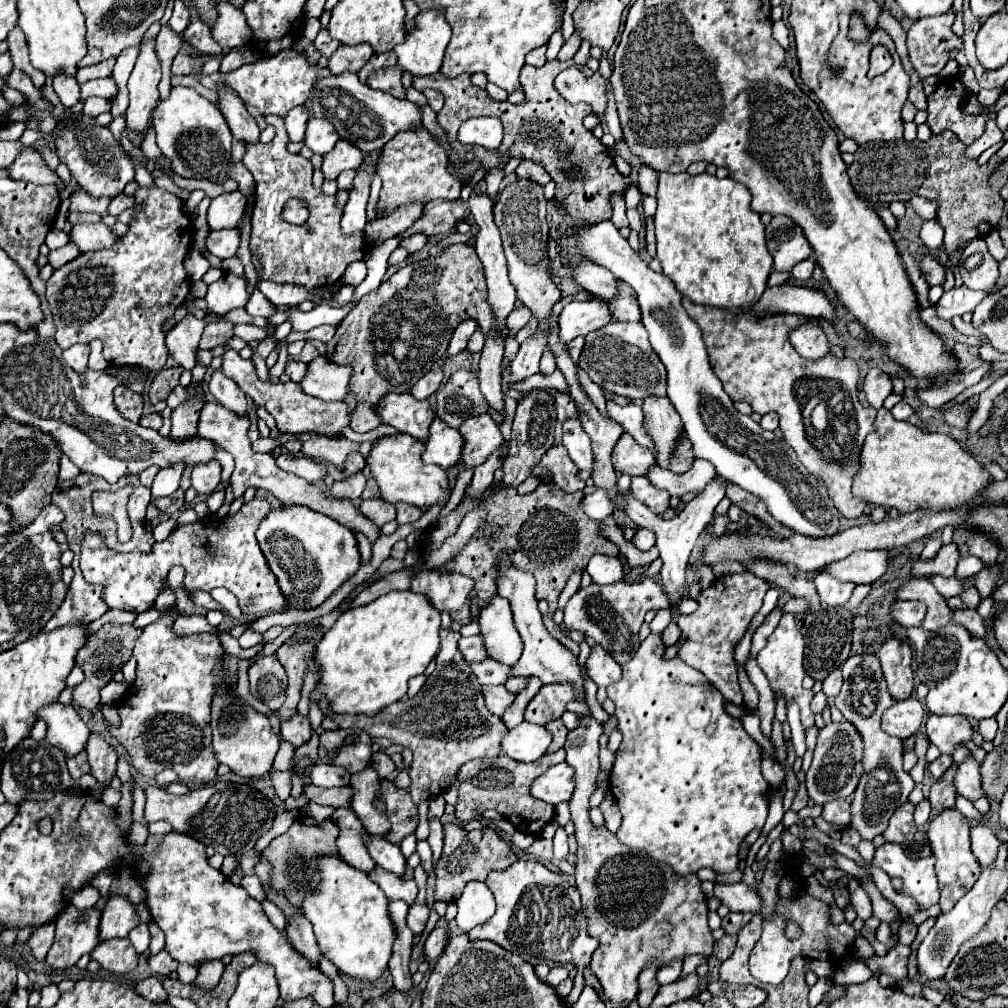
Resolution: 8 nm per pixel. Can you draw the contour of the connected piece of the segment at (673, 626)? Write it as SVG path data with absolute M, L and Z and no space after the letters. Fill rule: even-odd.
M672 621L666 629L662 632L661 638L663 643L669 647L674 645L680 638L681 631L678 625Z

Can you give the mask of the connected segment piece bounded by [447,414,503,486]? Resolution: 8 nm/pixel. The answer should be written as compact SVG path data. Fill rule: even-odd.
M481 414L477 418L465 420L461 424L459 432L465 438L465 454L463 454L463 462L461 464L457 464L453 470L447 470L451 486L453 486L455 474L459 470L475 468L475 466L483 464L487 460L487 456L491 456L503 444L503 436L501 436L499 424L489 414Z

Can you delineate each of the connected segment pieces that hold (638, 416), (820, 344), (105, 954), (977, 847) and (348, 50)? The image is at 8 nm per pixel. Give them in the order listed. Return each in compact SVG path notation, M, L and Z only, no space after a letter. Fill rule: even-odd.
M603 390L603 394L605 394L605 400L607 400L607 410L609 410L611 418L613 418L615 422L619 422L619 424L625 428L625 432L629 432L629 434L637 440L637 444L647 446L647 448L655 454L653 442L651 442L651 438L645 434L645 430L643 430L643 426L641 426L641 422L643 422L641 406L617 406L615 400L613 400L613 398L615 398L613 392Z
M807 318L801 326L789 330L789 340L805 358L821 358L829 354L829 342L819 318Z
M113 938L101 942L93 952L91 958L101 964L101 968L115 972L115 974L129 974L137 968L139 954L131 946L129 938Z
M987 824L971 826L971 848L981 866L989 866L997 858L999 846L1001 840L993 834L993 830Z
M341 44L339 50L333 54L333 58L329 60L329 70L335 76L343 74L343 72L357 74L371 56L373 56L373 48L369 44L361 44L361 46Z

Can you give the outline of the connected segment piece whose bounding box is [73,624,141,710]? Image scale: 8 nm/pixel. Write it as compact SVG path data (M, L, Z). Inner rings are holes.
M105 624L99 632L95 632L93 636L89 636L87 644L77 652L77 666L85 672L85 680L75 686L73 690L73 700L79 706L85 706L89 710L99 706L99 690L103 686L109 684L109 680L113 680L113 674L119 672L123 668L123 664L131 658L133 646L137 642L141 634L141 628L135 628L133 624L123 624L123 626L115 626L115 624Z

